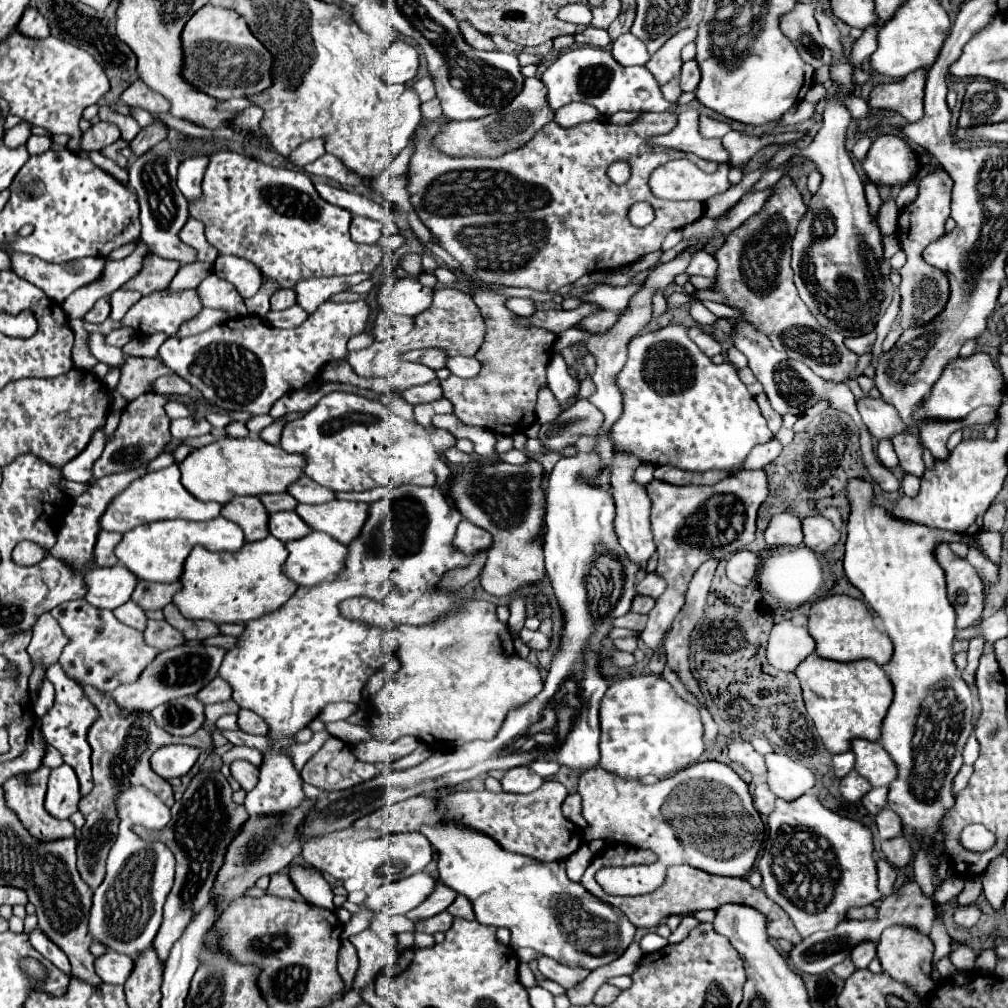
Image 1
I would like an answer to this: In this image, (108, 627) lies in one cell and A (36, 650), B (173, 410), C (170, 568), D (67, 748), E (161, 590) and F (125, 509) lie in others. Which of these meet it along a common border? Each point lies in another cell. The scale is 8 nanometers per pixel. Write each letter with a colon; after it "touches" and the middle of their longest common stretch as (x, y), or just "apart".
A: touches (63, 631)
B: apart
C: apart
D: touches (68, 676)
E: apart
F: apart

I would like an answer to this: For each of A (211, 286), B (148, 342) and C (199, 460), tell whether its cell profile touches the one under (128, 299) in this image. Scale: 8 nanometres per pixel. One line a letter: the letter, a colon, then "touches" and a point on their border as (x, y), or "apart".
A: apart
B: apart
C: apart

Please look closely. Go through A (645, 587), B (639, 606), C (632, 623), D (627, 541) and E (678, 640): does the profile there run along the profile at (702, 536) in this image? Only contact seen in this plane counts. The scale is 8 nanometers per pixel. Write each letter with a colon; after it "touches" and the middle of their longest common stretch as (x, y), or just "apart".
A: touches (664, 582)
B: touches (651, 607)
C: touches (645, 624)
D: touches (650, 518)
E: touches (685, 597)

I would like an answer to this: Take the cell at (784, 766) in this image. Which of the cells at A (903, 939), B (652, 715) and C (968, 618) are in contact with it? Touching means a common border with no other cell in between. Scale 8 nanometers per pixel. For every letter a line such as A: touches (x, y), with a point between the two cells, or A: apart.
A: apart
B: apart
C: apart

